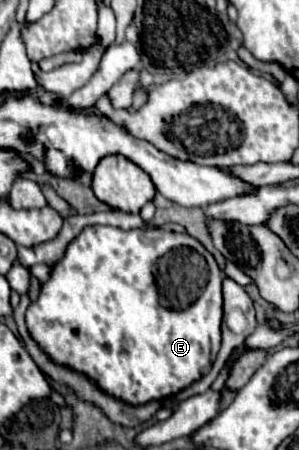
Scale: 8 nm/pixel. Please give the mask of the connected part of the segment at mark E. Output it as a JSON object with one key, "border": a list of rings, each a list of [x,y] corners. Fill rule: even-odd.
{"border":[[[87,226],[65,250],[65,258],[61,262],[57,262],[57,266],[53,266],[51,270],[51,278],[41,286],[41,294],[37,298],[37,302],[33,302],[27,308],[25,320],[29,326],[29,332],[33,334],[33,338],[37,338],[39,346],[55,360],[61,362],[65,366],[73,366],[73,370],[85,370],[85,374],[89,374],[89,378],[93,378],[95,382],[101,382],[101,386],[105,386],[105,390],[109,390],[109,394],[113,394],[115,398],[121,398],[123,402],[129,404],[141,404],[141,402],[151,402],[151,400],[163,400],[169,398],[177,392],[181,392],[183,388],[187,388],[191,382],[199,380],[203,374],[209,372],[209,366],[213,364],[213,358],[217,354],[217,346],[221,344],[221,318],[223,318],[223,296],[221,296],[221,280],[223,280],[223,272],[219,270],[219,266],[213,255],[195,238],[187,233],[170,233],[165,230],[121,230],[121,228],[113,228],[113,226]],[[189,246],[195,248],[197,252],[203,254],[209,268],[209,284],[207,290],[199,296],[197,302],[193,302],[189,308],[185,310],[173,310],[169,306],[163,304],[159,292],[157,292],[157,284],[155,284],[155,266],[157,260],[167,254],[173,248]]]}

